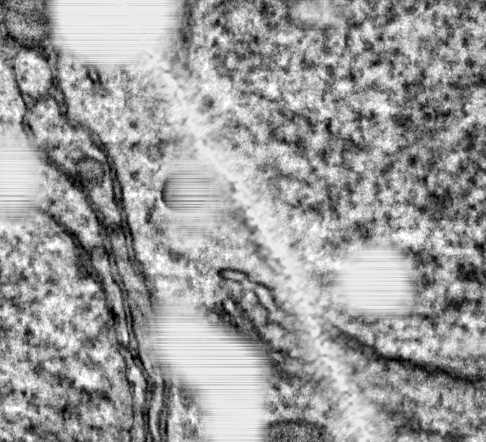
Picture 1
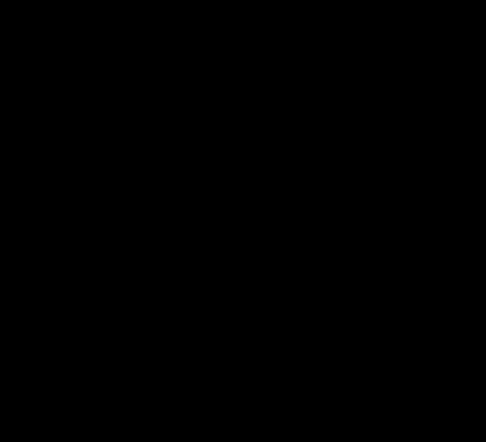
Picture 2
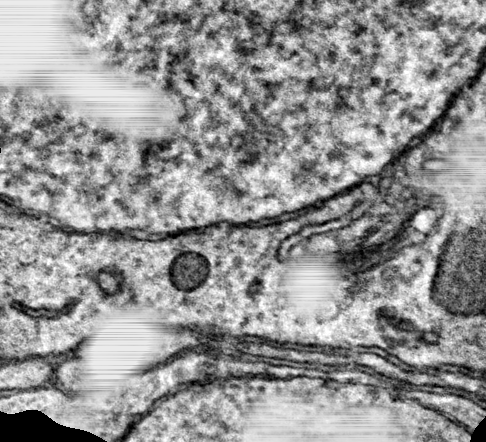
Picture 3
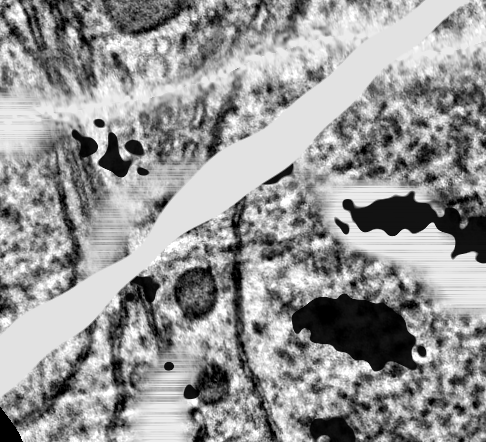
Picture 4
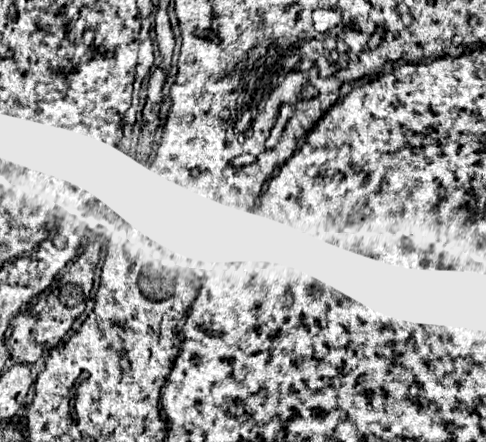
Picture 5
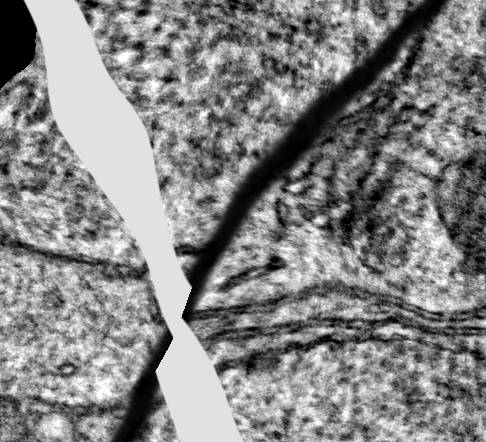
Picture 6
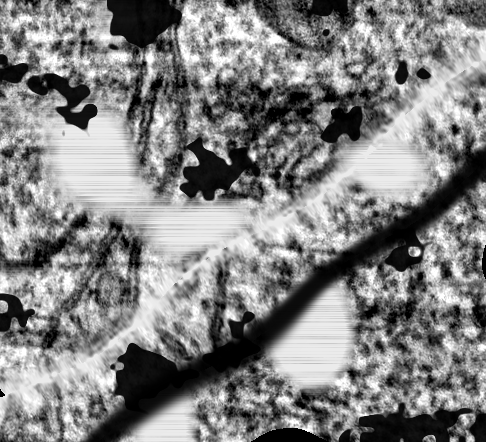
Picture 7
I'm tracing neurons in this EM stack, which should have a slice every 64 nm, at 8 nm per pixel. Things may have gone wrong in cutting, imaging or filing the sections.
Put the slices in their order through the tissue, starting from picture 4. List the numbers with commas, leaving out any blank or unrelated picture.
4, 3, 5, 1, 6, 7

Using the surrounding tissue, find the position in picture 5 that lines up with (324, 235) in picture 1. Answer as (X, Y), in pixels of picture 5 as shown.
(344, 186)

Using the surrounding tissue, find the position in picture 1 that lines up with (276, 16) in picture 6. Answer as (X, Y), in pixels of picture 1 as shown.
(431, 162)

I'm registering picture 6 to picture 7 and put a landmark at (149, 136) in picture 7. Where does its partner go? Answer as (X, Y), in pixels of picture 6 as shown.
(341, 316)

